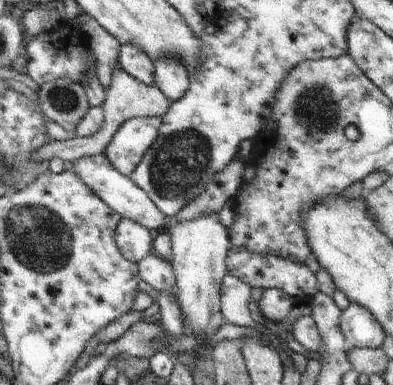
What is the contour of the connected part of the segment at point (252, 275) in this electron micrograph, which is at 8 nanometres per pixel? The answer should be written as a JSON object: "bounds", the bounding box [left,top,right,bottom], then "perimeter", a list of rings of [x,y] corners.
{"bounds":[226,247,318,299],"perimeter":[[[232,247],[228,251],[228,259],[226,259],[226,269],[228,269],[228,275],[232,275],[234,279],[240,279],[242,283],[246,283],[250,289],[252,287],[260,287],[260,289],[280,289],[284,293],[288,293],[292,299],[296,295],[300,297],[314,297],[318,293],[318,283],[316,283],[316,277],[314,273],[308,271],[308,267],[302,263],[302,265],[296,265],[296,263],[290,263],[290,261],[284,261],[280,257],[272,257],[272,255],[254,255],[250,251],[244,251],[244,249],[238,249],[238,247]]]}

